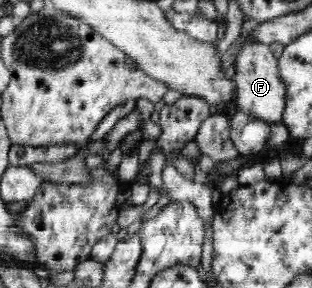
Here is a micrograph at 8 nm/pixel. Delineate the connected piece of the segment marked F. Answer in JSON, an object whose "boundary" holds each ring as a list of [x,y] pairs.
{"boundary":[[[260,42],[246,44],[237,54],[235,68],[233,80],[235,80],[237,90],[234,104],[238,106],[238,110],[251,114],[270,126],[280,123],[285,125],[285,122],[283,122],[286,97],[285,84],[281,80],[277,59],[270,51],[270,47]]]}

